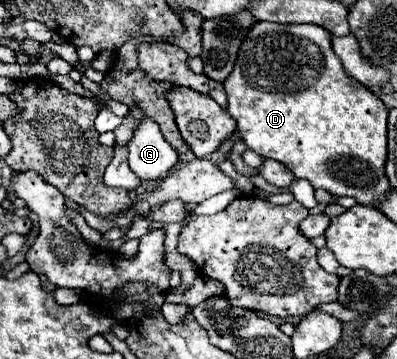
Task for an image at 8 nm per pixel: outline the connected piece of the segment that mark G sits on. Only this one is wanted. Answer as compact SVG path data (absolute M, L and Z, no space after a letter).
M133 104L129 112L129 116L135 120L135 130L127 144L131 170L141 180L155 180L165 176L179 160L177 152L165 140L159 124L137 104Z

